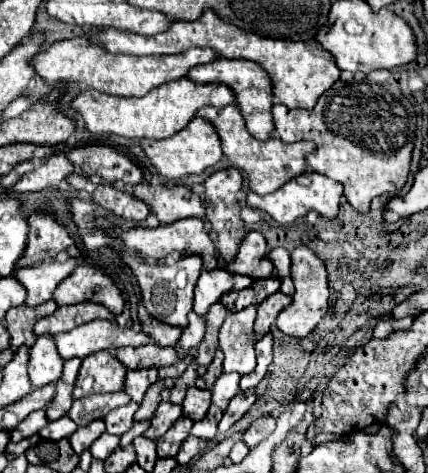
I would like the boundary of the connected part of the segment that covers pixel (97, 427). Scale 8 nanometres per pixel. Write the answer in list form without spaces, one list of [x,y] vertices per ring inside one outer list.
[[[95,419],[93,423],[89,423],[89,425],[85,425],[85,427],[79,427],[79,429],[69,437],[71,447],[75,449],[77,455],[81,455],[81,451],[89,449],[91,443],[93,443],[101,433],[105,433],[105,423],[103,423],[103,419]]]

